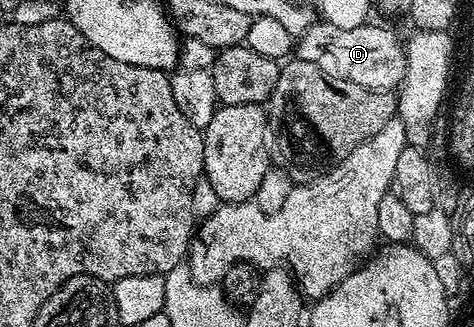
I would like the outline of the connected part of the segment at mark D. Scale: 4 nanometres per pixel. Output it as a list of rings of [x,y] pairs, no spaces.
[[[317,20],[298,37],[296,44],[298,59],[320,66],[329,77],[352,81],[367,89],[394,91],[401,86],[406,75],[406,47],[393,31],[374,22],[346,30]]]

